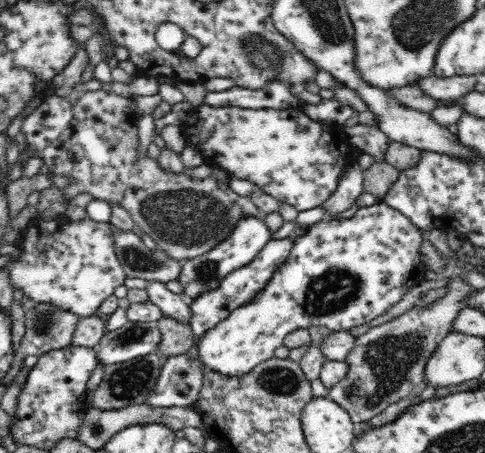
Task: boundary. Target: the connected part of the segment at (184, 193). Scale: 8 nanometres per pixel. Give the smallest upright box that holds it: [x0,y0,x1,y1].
[36,90,265,261]

